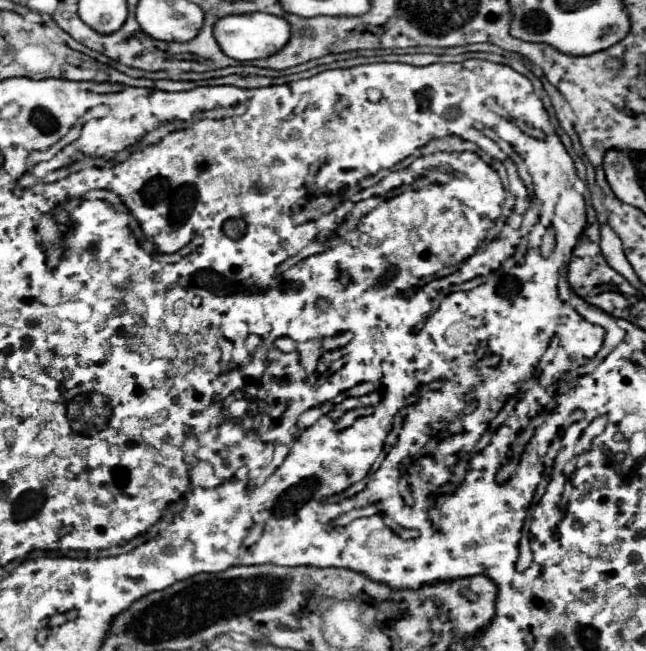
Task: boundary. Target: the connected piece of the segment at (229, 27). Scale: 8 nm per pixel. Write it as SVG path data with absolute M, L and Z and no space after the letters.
M251 12L251 14L229 14L219 18L213 24L213 36L221 48L221 52L225 52L227 56L245 62L245 60L257 60L257 58L267 58L275 52L279 52L289 36L291 36L291 28L289 22L285 18L273 16L273 14L265 14L265 12Z

